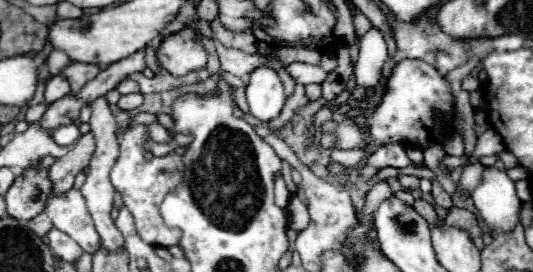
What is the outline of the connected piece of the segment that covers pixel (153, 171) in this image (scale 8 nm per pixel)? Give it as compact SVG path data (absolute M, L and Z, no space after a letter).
M131 126L123 136L119 136L119 148L121 148L121 156L117 158L117 164L111 170L111 184L115 188L115 192L121 194L123 204L127 206L127 210L131 212L131 216L135 218L135 228L139 232L139 236L153 246L173 246L179 242L181 232L175 228L167 228L161 214L159 214L159 206L165 198L167 192L175 190L179 186L179 180L183 178L183 162L179 154L169 154L163 158L143 158L145 156L145 146L143 142L149 140L147 134L147 126Z

